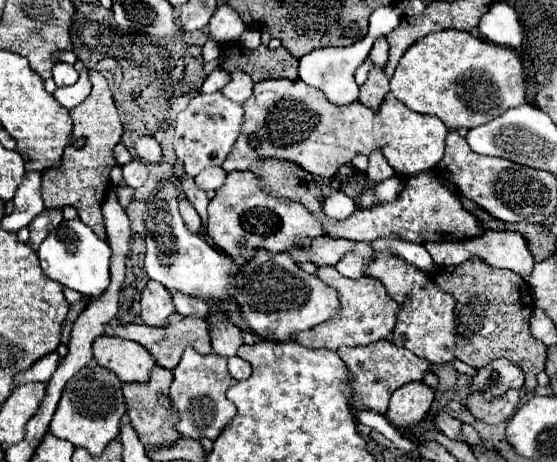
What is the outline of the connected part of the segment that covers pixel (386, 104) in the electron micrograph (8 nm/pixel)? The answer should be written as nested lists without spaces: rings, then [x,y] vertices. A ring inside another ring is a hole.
[[[269,79],[257,83],[253,95],[243,103],[243,109],[245,121],[241,135],[223,163],[227,173],[247,171],[261,159],[281,159],[297,163],[317,177],[331,179],[337,169],[351,163],[353,157],[369,155],[379,149],[395,173],[415,175],[433,169],[439,163],[449,133],[443,121],[407,109],[391,93],[385,95],[377,111],[359,101],[333,105],[319,89],[309,87],[301,79]]]

